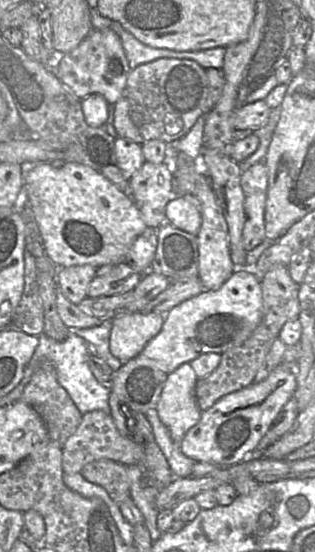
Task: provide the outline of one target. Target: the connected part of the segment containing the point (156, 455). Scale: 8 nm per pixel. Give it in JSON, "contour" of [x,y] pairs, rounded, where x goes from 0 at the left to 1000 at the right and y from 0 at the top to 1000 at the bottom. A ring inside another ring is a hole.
{"contour":[[[298,743],[263,752],[238,784],[203,804],[197,812],[200,853],[210,859],[244,859],[273,841],[321,832],[346,832],[394,844],[435,842],[448,846],[495,870],[492,882],[505,888],[556,866],[495,799],[441,806],[378,784],[346,748]]]}

